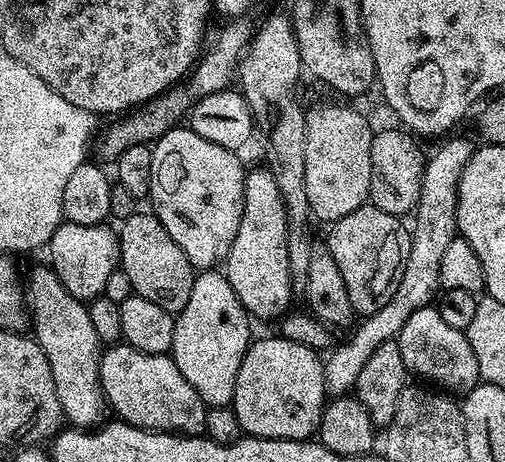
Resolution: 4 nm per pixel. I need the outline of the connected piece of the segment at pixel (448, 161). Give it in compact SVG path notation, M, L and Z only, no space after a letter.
M449 135L443 141L445 144L433 156L427 157L424 165L422 190L414 209L416 225L411 225L410 228L412 238L410 254L404 263L402 278L398 282L398 290L394 290L390 302L386 302L386 306L382 306L382 310L378 310L372 316L363 317L351 329L352 338L350 340L338 348L337 346L333 347L327 353L329 356L323 357L324 386L333 397L351 393L358 382L358 374L362 374L362 366L366 366L366 358L370 358L370 354L374 354L374 350L382 342L396 340L402 326L406 326L406 318L410 318L410 314L414 314L414 310L429 307L437 295L440 288L438 269L442 263L442 250L446 250L446 245L458 234L456 198L462 170L466 170L470 158L478 147L477 141L472 141L470 137L456 135Z

